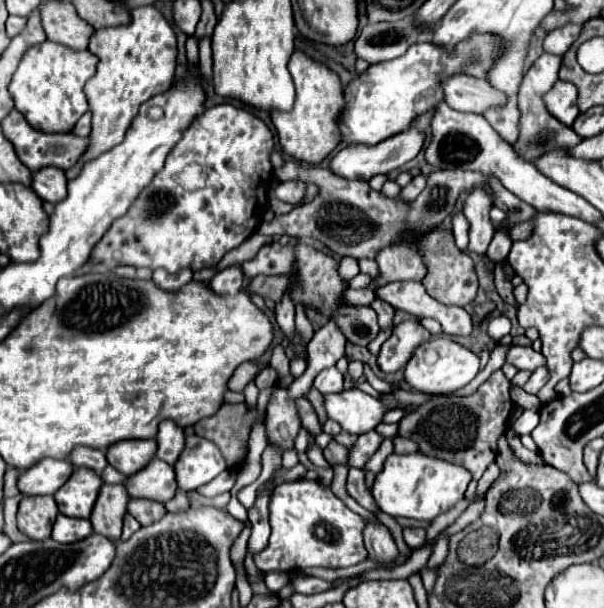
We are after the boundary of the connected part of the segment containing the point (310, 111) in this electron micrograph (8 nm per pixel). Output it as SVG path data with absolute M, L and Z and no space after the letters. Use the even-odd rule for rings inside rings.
M296 51L290 57L288 69L296 85L296 105L294 105L294 111L288 111L288 113L272 111L272 121L286 155L298 161L306 161L310 165L320 165L340 143L338 119L344 111L342 85L334 71L330 71L322 63L308 59L300 51Z

